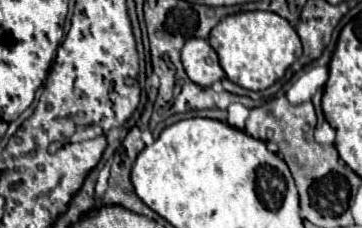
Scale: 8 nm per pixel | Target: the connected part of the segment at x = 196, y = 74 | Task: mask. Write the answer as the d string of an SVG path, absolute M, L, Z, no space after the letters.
M192 37L186 41L186 45L182 47L182 65L186 75L202 87L210 87L224 77L218 55L206 39Z

